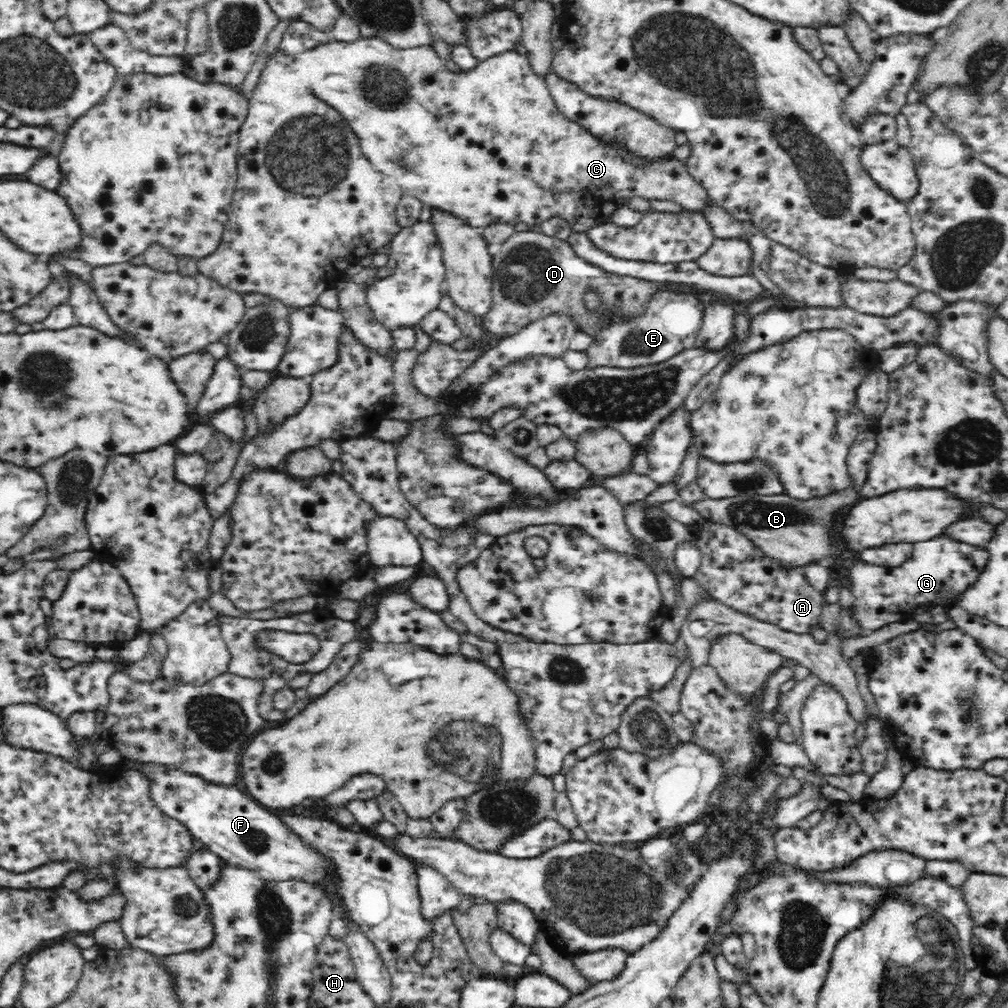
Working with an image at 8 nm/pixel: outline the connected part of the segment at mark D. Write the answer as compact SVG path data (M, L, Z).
M514 231L500 250L491 258L493 303L484 316L483 328L502 338L516 334L530 322L547 314L572 313L578 319L578 330L590 336L599 327L599 314L589 314L583 308L584 292L598 292L603 297L604 310L600 313L611 315L639 315L646 302L658 289L666 289L664 283L650 281L628 275L620 275L578 256L568 240L546 236L542 232Z

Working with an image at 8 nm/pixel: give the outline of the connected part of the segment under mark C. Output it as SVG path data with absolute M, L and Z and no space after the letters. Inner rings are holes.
M378 36L372 38L358 38L354 42L331 39L330 42L322 42L310 50L298 52L292 58L292 70L300 74L300 78L306 82L306 90L324 104L333 108L347 122L360 142L363 156L370 162L371 167L382 174L391 177L400 186L404 195L412 196L422 202L431 210L447 212L461 220L464 224L473 227L485 227L496 223L524 222L528 226L540 225L550 218L562 218L571 226L572 232L585 232L592 225L610 221L611 212L625 204L628 197L642 196L648 200L669 200L677 202L689 211L704 211L710 206L715 206L714 199L708 195L704 185L690 176L684 162L664 160L650 165L648 168L635 168L626 163L612 147L600 138L590 134L583 126L567 119L556 107L551 99L546 82L542 77L534 75L534 70L527 60L516 50L506 50L496 56L486 58L478 63L476 68L456 73L446 68L446 61L435 52L432 46L416 46L416 48L395 48L388 41Z

